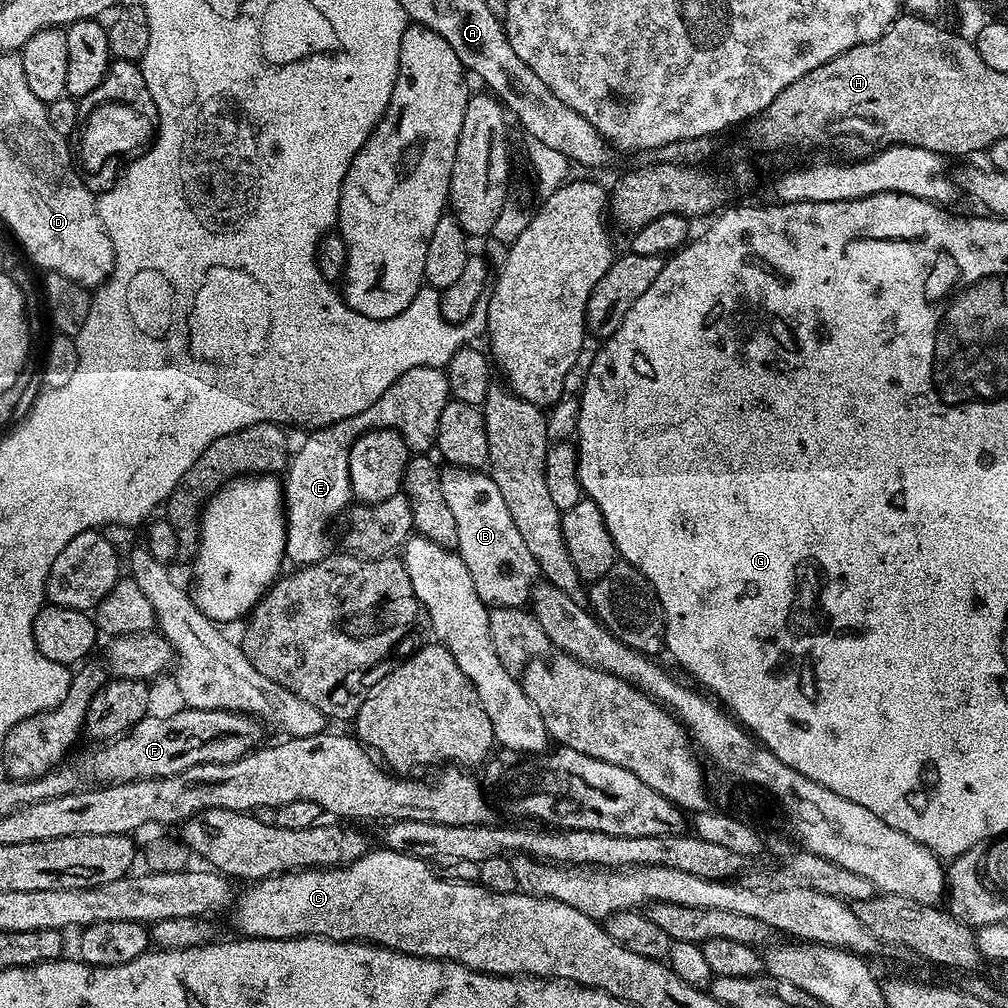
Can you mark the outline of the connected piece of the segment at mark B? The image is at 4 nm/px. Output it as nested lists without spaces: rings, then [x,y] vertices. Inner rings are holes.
[[[445,467],[441,471],[442,494],[446,498],[454,522],[458,525],[458,542],[455,551],[460,553],[462,562],[466,562],[466,570],[470,570],[470,578],[474,578],[474,590],[478,590],[478,598],[492,608],[523,608],[532,599],[532,590],[541,579],[538,562],[534,562],[534,554],[526,542],[522,542],[522,534],[514,526],[514,518],[510,518],[510,509],[502,499],[498,486],[487,471],[475,468]]]

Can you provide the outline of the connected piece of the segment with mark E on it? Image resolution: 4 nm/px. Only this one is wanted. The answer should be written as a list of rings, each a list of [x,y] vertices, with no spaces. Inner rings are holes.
[[[418,366],[414,370],[406,370],[406,374],[393,382],[390,390],[386,390],[374,406],[366,406],[362,414],[313,429],[307,435],[309,437],[297,452],[295,449],[284,476],[287,526],[284,553],[293,567],[312,565],[330,554],[326,528],[330,520],[345,507],[344,512],[354,500],[350,486],[350,450],[356,439],[364,432],[373,432],[375,428],[392,428],[408,443],[413,453],[427,453],[436,443],[438,418],[442,418],[442,410],[446,410],[451,394],[448,373],[444,368]]]

